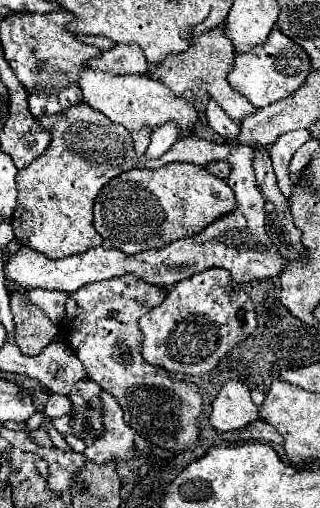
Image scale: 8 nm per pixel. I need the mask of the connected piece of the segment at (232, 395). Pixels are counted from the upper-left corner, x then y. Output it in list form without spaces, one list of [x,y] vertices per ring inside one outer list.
[[[240,381],[222,385],[216,401],[212,403],[210,423],[218,431],[236,431],[258,419],[258,407],[250,399],[250,389]]]

